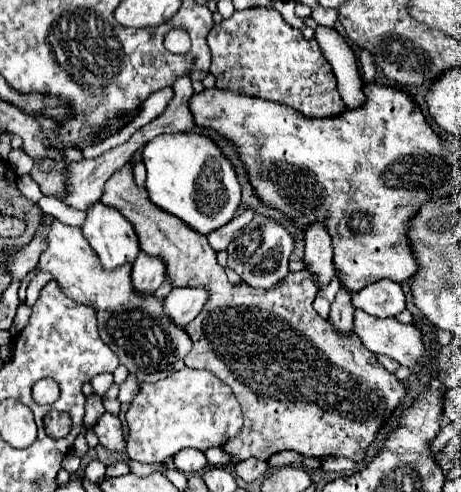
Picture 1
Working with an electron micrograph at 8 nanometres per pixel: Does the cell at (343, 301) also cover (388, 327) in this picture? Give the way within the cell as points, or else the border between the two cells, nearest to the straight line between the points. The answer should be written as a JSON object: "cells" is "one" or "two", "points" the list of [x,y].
{"cells":"two","points":[[354,333],[353,316],[356,309]]}

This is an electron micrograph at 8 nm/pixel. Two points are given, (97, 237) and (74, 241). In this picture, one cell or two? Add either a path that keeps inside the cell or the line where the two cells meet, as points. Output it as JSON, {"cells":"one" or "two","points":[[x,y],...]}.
{"cells":"two","points":[[81,228],[87,242],[99,257],[100,267],[111,271],[123,267],[125,264],[132,265]]}

